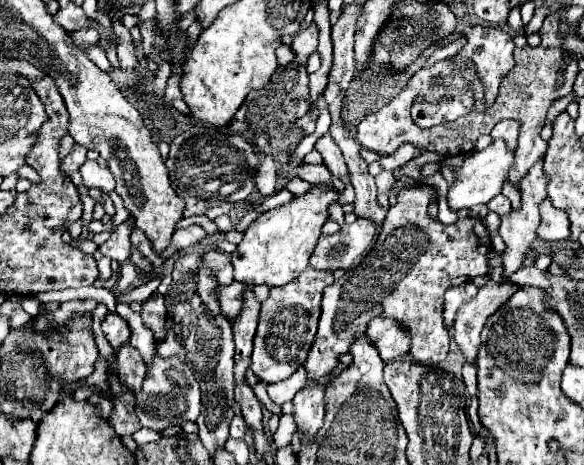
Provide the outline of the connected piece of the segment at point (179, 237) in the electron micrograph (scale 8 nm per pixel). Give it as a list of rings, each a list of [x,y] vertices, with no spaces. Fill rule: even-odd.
[[[188,226],[188,228],[176,230],[174,236],[172,236],[170,248],[164,250],[162,256],[172,254],[174,250],[190,250],[190,248],[194,248],[196,244],[200,244],[204,238],[206,238],[206,232],[204,232],[202,226]]]

